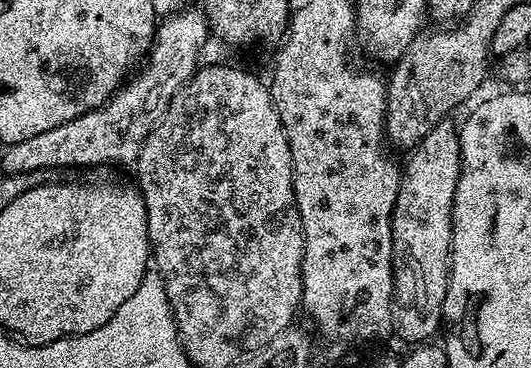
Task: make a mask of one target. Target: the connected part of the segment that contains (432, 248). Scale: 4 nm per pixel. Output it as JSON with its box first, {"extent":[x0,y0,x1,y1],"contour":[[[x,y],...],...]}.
{"extent":[392,120,462,343],"contour":[[[453,120],[441,121],[415,149],[401,166],[402,182],[396,195],[396,207],[392,215],[392,251],[394,252],[394,329],[409,343],[426,343],[434,332],[444,325],[442,308],[450,282],[450,244],[452,243],[452,207],[456,195],[456,183],[462,174],[460,139]]]}

